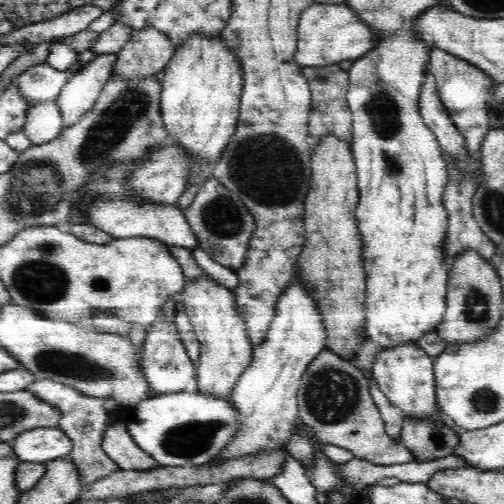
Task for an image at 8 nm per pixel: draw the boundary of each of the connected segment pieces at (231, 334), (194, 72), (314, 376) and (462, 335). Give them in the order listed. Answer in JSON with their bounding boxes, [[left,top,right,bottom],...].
[[179,274,253,399],[160,33,244,187],[296,348,416,466],[436,251,503,344]]

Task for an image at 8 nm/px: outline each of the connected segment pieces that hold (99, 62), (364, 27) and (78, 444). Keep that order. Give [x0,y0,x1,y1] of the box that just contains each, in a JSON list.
[[56,53,116,128],[294,4,380,67],[26,379,121,486]]

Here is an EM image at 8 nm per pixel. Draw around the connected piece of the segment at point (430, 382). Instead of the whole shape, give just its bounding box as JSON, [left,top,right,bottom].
[371,342,450,422]

